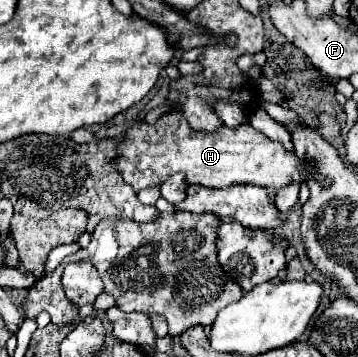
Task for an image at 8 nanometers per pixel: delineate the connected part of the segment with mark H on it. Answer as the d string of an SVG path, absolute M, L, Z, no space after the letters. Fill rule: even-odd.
M179 111L163 113L155 125L149 125L145 119L131 125L121 139L121 147L117 147L113 167L121 171L125 183L129 183L137 193L145 187L163 183L175 173L183 173L189 185L197 183L203 187L251 183L257 187L277 189L291 181L301 183L307 179L307 165L295 153L285 151L281 143L267 139L249 123L239 127L219 127L215 133L203 133L193 131Z

